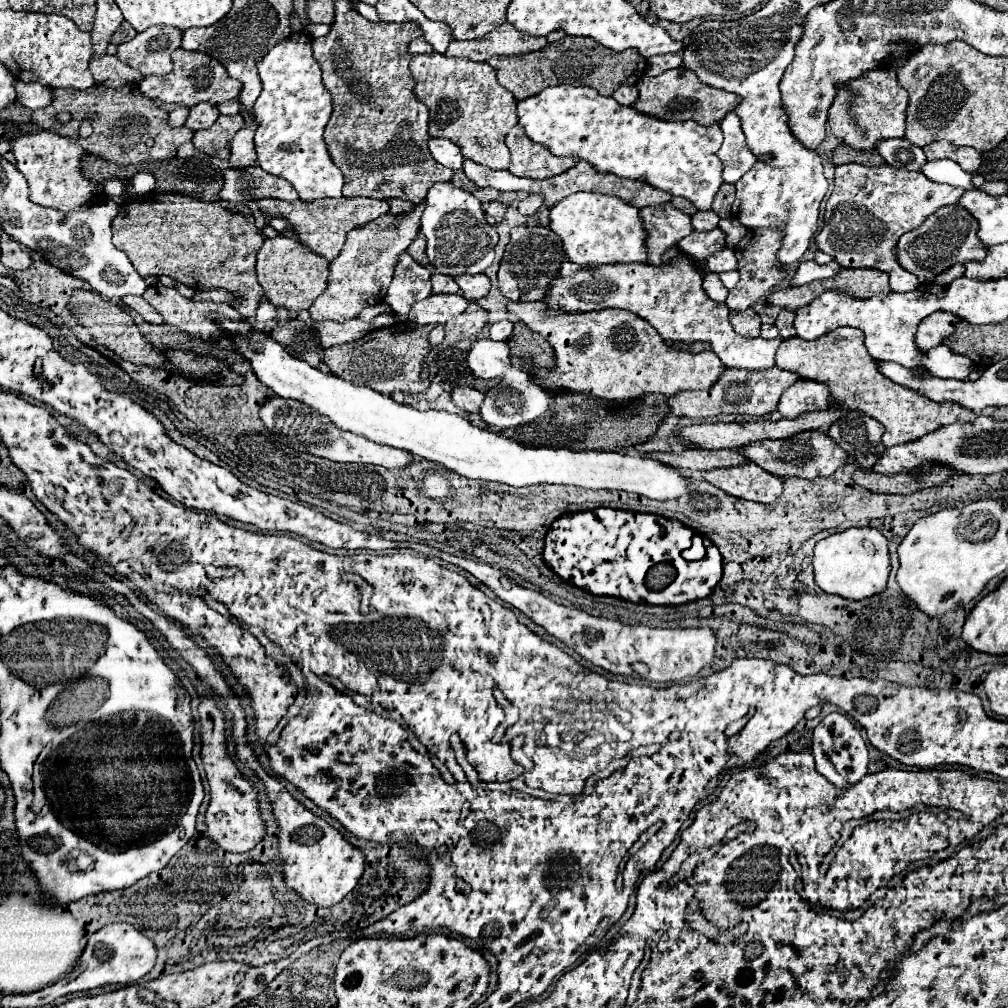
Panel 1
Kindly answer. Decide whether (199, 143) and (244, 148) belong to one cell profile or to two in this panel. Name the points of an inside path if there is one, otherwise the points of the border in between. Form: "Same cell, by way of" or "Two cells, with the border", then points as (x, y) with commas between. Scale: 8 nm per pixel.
Two cells, with the border (225, 163), (231, 156), (230, 142), (236, 135), (236, 132), (243, 128), (246, 120)

